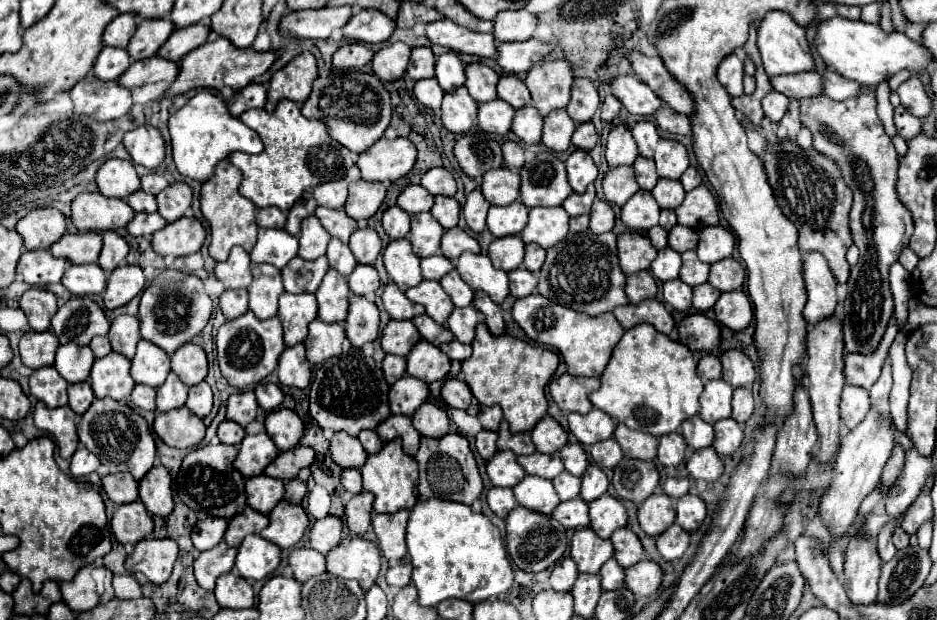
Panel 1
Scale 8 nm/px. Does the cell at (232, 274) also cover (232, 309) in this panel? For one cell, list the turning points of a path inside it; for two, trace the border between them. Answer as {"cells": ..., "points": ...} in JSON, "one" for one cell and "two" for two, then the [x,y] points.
{"cells":"two","points":[[226,290],[248,288]]}

